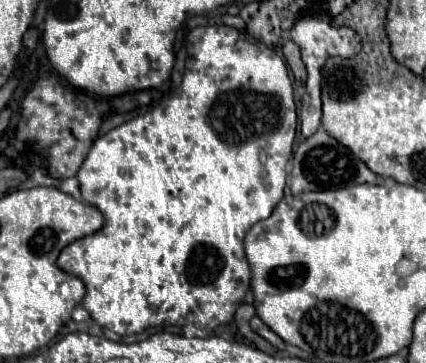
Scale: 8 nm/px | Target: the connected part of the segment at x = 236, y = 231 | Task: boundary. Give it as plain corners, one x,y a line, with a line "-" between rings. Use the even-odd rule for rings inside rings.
198,26
188,34
186,52
188,52
186,72
176,92
146,114
135,116
124,124
116,126
114,130
108,130
100,138
96,138
76,174
80,182
82,200
96,206
104,214
104,226
96,234
68,244
58,256
58,266
64,272
82,278
86,286
86,296
82,300
82,306
76,306
72,312
72,318
76,322
88,320
92,316
92,320
98,322
102,328
106,326
118,334
138,334
150,326
186,326
186,324
192,324
206,332
214,332
214,328
234,318
234,312
242,304
244,294
250,286
250,268
244,256
244,234
258,220
268,218
284,194
286,164
292,156
292,144
296,137
296,104
292,96
292,82
281,56
276,56
274,50
270,50
256,38
236,28
-
124,208
132,210
128,218

